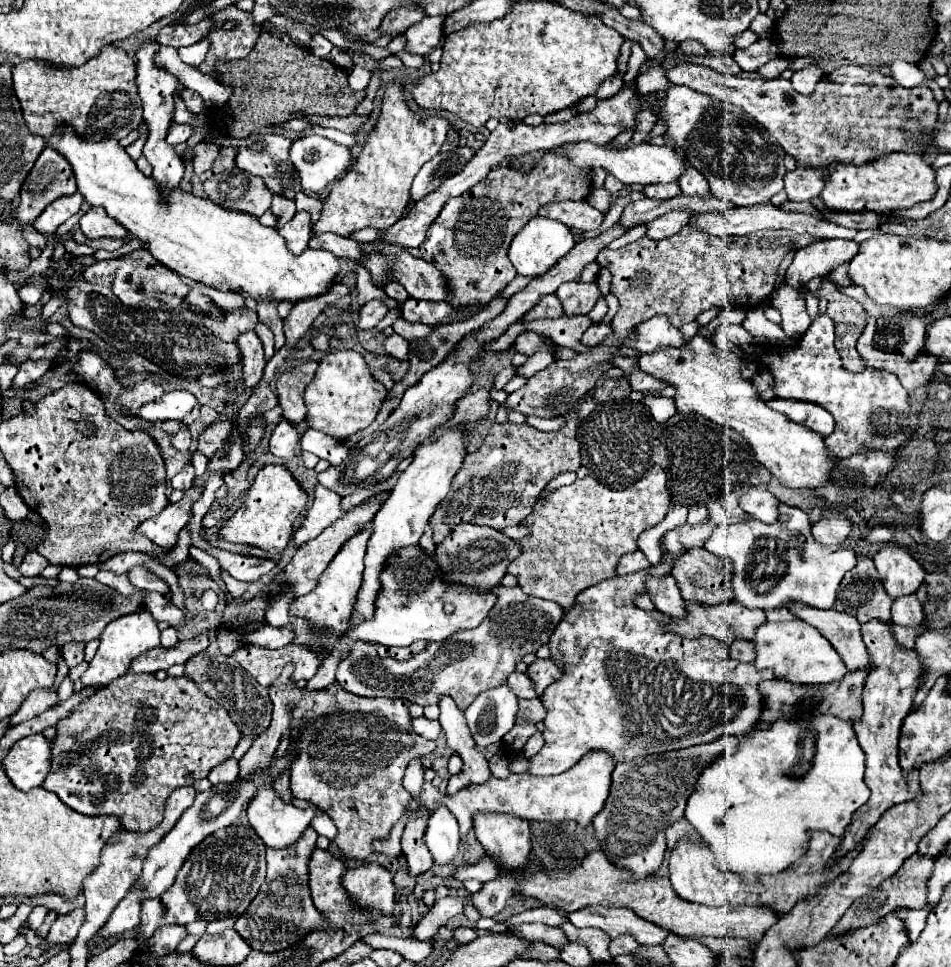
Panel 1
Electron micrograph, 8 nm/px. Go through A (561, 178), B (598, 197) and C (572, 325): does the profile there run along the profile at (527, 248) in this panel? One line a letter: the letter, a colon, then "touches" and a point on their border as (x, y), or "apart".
A: touches (512, 240)
B: apart
C: apart

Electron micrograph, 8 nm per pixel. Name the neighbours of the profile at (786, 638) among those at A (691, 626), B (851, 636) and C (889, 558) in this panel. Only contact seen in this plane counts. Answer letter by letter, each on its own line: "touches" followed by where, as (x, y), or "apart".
A: touches (755, 628)
B: touches (826, 640)
C: apart

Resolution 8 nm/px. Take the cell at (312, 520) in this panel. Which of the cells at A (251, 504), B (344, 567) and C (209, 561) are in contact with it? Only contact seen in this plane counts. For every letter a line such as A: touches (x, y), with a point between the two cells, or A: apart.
A: touches (306, 507)
B: apart
C: apart

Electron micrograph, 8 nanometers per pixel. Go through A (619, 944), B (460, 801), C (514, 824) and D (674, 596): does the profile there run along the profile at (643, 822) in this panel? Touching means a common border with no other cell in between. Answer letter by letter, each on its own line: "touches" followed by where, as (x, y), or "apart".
A: apart
B: touches (608, 794)
C: apart
D: apart

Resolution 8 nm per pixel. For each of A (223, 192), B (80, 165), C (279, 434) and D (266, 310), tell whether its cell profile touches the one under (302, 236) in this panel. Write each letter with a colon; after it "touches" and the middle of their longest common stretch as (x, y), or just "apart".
A: apart
B: touches (288, 247)
C: apart
D: apart

